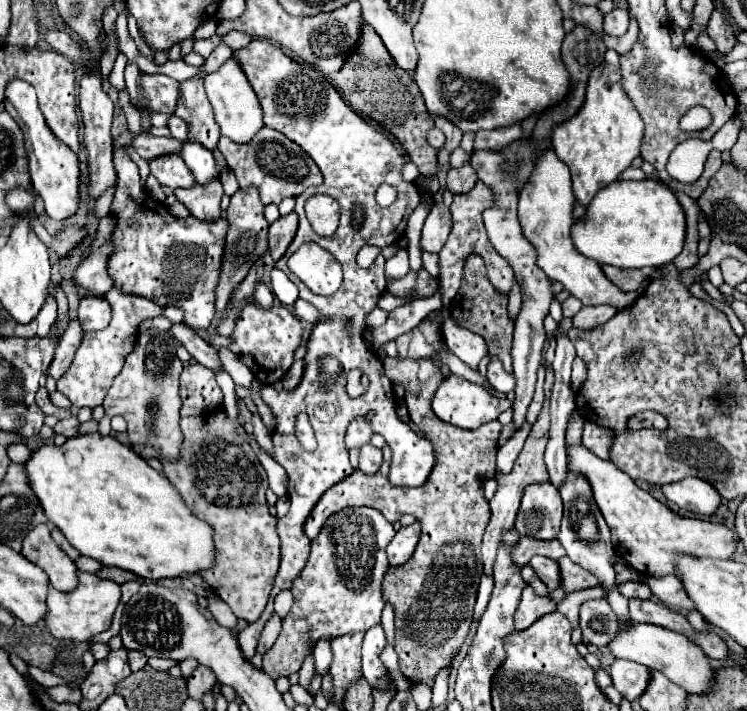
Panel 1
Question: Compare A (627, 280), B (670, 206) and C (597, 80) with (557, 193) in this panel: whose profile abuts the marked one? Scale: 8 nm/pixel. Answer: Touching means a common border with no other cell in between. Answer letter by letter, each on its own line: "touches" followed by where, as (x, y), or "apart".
A: touches (612, 282)
B: touches (577, 248)
C: touches (568, 168)

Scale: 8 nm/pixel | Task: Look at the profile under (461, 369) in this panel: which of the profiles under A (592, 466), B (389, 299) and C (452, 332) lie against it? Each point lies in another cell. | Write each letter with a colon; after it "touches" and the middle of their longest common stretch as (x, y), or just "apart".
A: apart
B: apart
C: touches (458, 356)

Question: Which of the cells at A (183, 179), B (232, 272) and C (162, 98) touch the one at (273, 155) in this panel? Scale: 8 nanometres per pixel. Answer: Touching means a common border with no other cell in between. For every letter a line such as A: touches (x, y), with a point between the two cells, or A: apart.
A: apart
B: touches (257, 191)
C: apart

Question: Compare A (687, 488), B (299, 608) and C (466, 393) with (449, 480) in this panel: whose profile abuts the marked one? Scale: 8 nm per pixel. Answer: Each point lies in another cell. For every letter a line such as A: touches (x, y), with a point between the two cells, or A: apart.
A: apart
B: touches (352, 507)
C: touches (445, 422)

